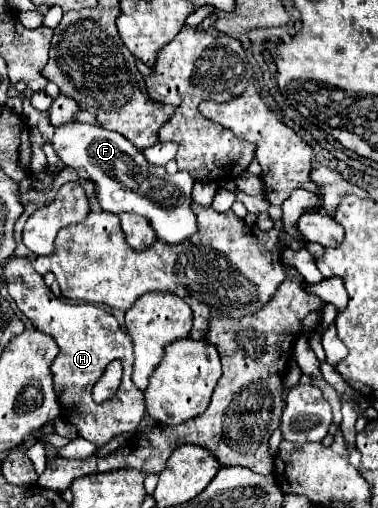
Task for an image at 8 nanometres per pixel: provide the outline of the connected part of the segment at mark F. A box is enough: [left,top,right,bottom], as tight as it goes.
[53,123,197,243]

